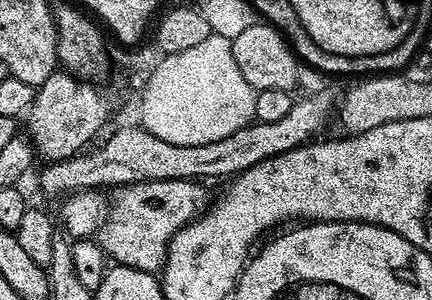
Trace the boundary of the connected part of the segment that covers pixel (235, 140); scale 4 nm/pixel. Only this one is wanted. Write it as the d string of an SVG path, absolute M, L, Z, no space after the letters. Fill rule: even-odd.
M312 94L308 98L297 97L293 101L290 113L283 120L274 120L274 124L251 121L238 132L230 136L222 136L222 140L214 140L210 144L194 144L179 146L166 144L166 140L158 140L148 130L133 124L105 140L104 146L97 150L89 149L61 162L49 162L40 174L40 186L48 194L67 196L73 192L91 190L93 188L119 188L129 182L149 182L150 180L174 180L175 178L224 178L240 174L254 164L264 162L279 154L290 152L294 148L305 145L317 137L328 117L334 114L334 98L328 94ZM308 102L312 105L312 118L308 118ZM228 174L228 175L227 175Z

